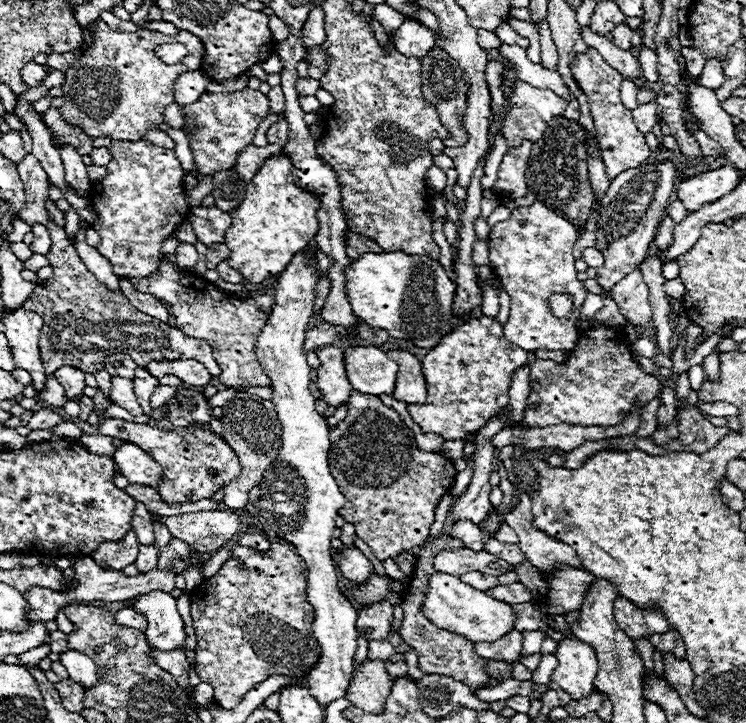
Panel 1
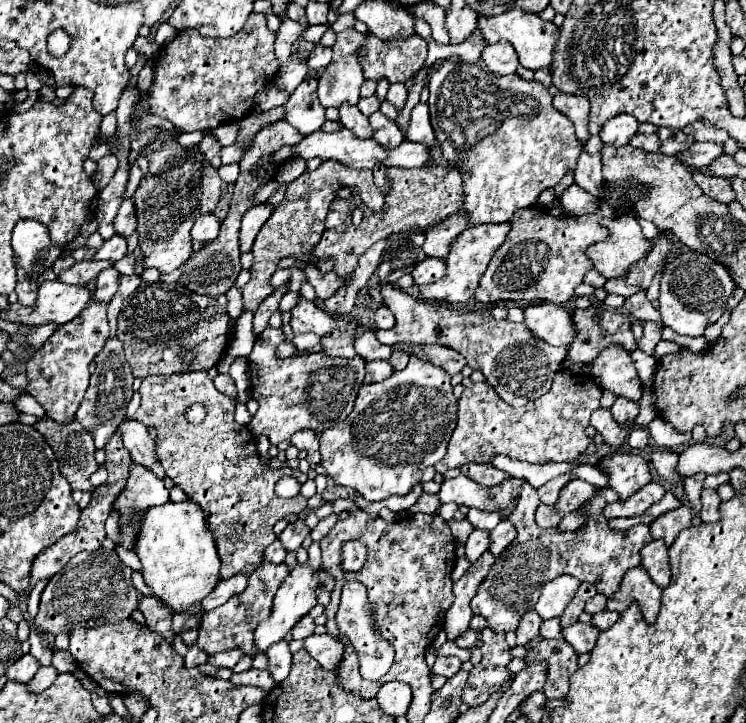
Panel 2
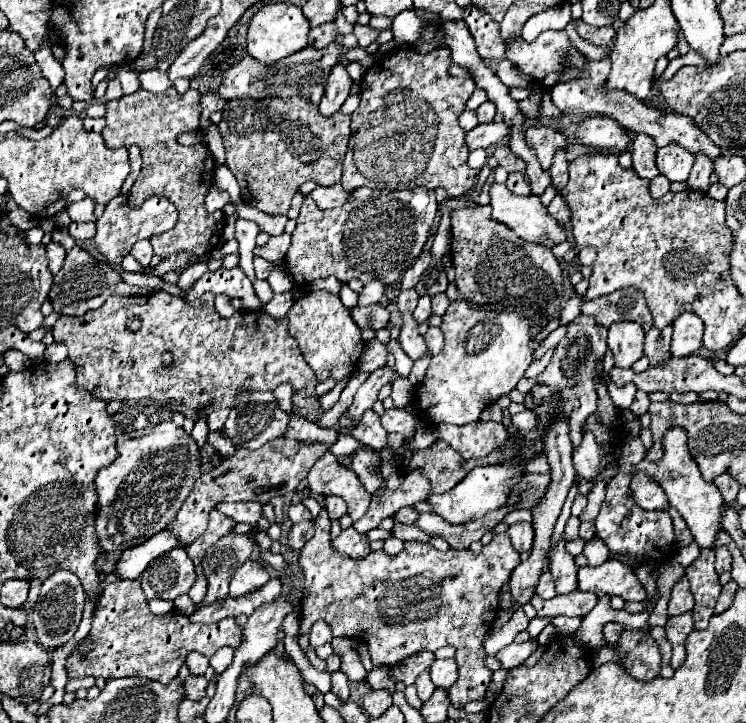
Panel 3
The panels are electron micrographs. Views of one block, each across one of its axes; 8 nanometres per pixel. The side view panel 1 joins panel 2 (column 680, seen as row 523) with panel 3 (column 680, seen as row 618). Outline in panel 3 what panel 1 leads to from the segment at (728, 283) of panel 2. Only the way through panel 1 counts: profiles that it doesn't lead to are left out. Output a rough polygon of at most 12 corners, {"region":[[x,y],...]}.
{"region":[[694,312],[680,314],[674,326],[672,356],[702,348],[704,324]]}

